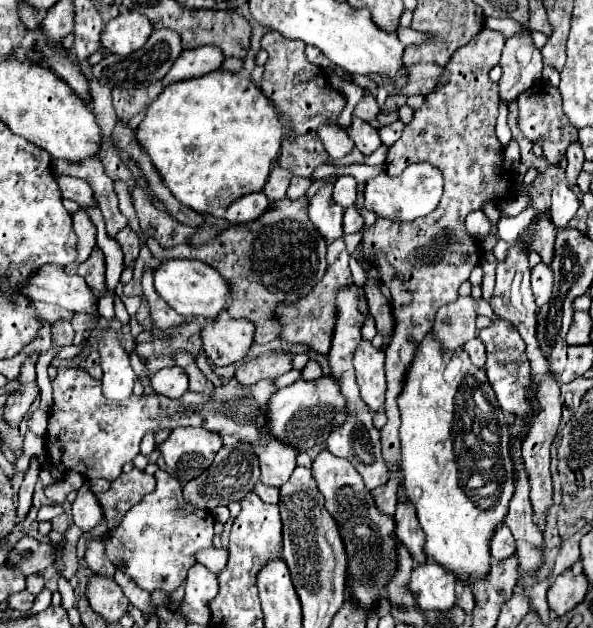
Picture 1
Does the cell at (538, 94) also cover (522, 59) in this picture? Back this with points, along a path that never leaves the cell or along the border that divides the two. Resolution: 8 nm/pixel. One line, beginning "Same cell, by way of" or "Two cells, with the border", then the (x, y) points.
Two cells, with the border (517, 99), (519, 95), (522, 95), (522, 92), (525, 92), (526, 90), (528, 90), (528, 88), (532, 87), (537, 81), (543, 79)

